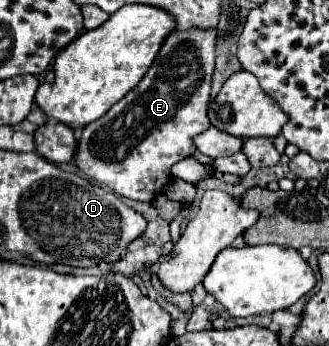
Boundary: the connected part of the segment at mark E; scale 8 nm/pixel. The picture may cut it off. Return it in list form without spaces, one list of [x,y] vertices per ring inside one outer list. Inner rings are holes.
[[[186,30],[172,32],[162,44],[158,58],[140,80],[140,84],[130,90],[120,102],[116,102],[102,118],[88,124],[82,132],[78,154],[74,162],[92,180],[108,186],[112,192],[132,198],[132,200],[154,200],[162,186],[170,180],[170,166],[178,160],[190,156],[194,148],[194,136],[210,128],[208,122],[208,102],[210,102],[210,80],[214,72],[214,48],[216,32],[212,30]]]

